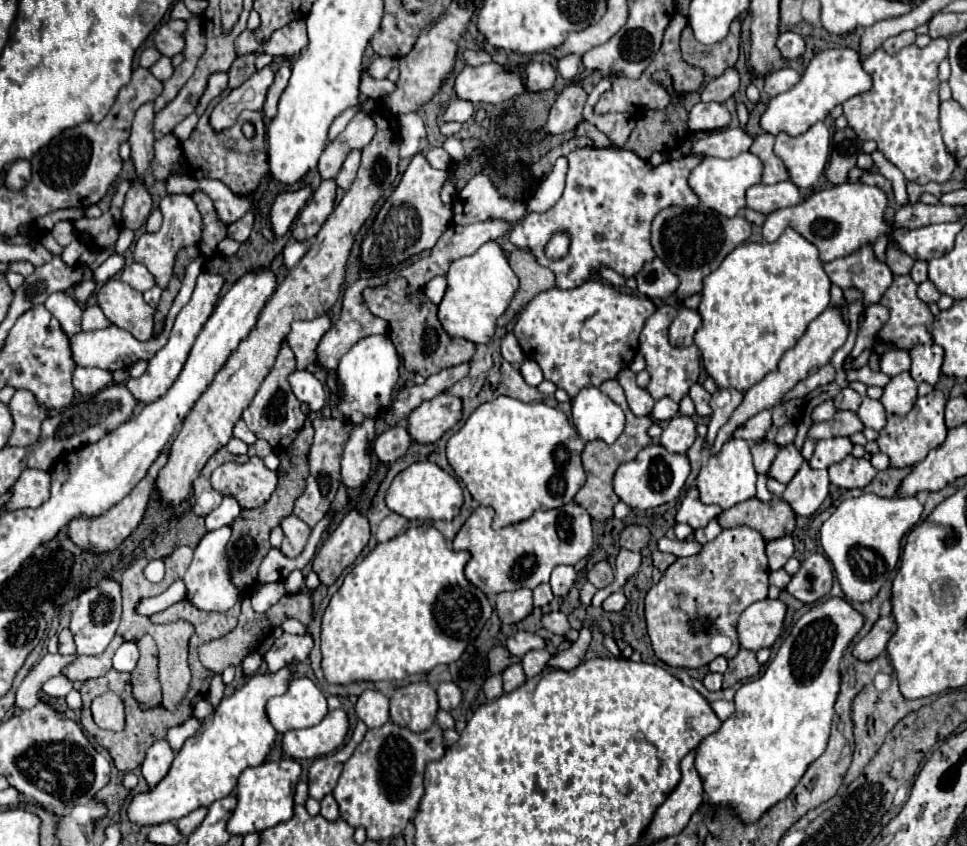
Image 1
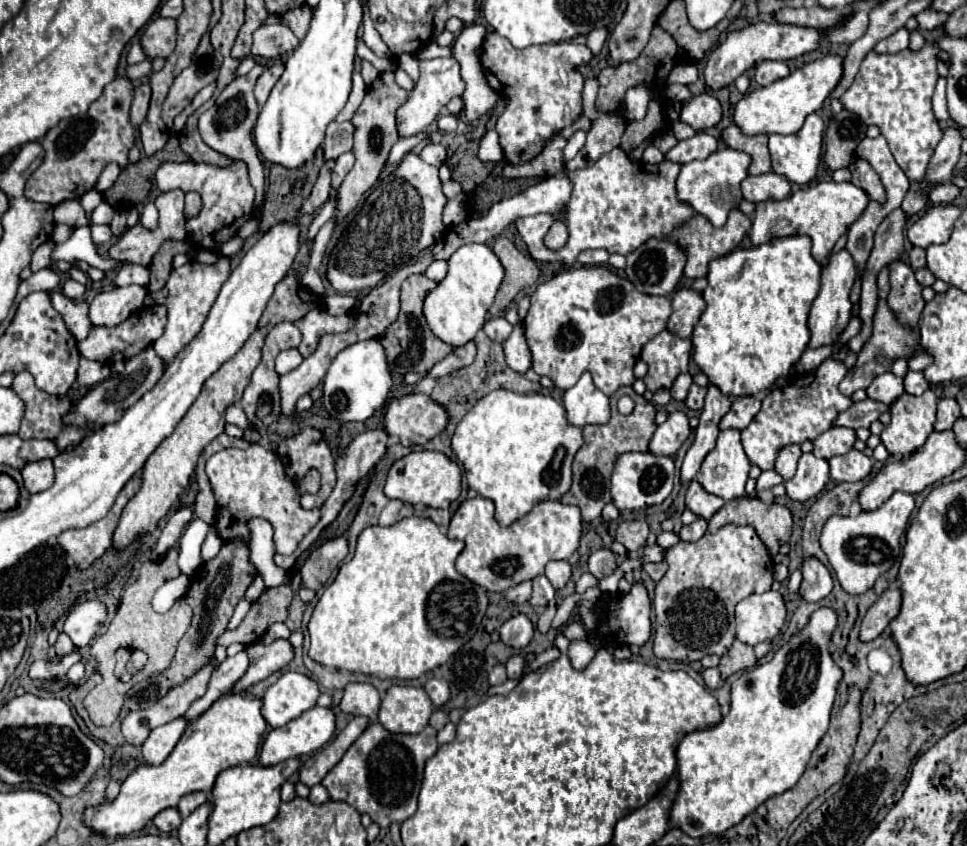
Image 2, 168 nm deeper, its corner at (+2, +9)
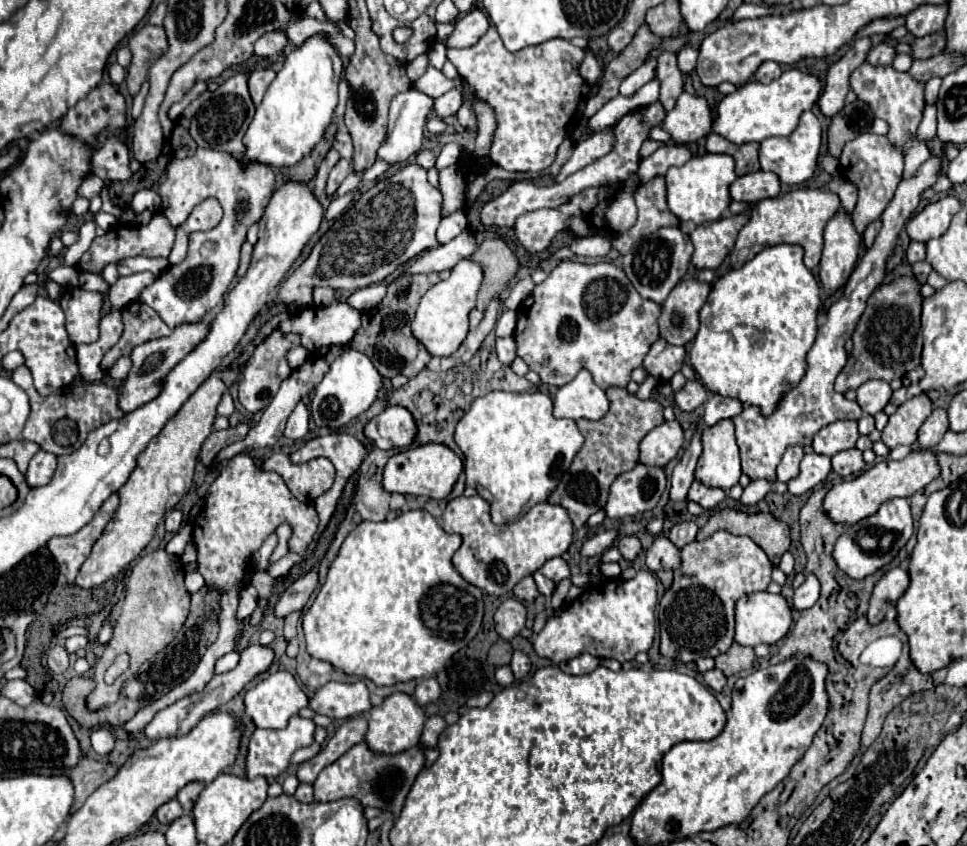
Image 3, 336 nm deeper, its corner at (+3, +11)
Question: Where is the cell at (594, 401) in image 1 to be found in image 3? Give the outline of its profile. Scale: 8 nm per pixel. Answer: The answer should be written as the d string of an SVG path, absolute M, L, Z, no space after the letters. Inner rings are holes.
M581 369L573 381L563 385L553 399L553 415L557 419L591 419L597 421L609 411L605 391L595 385L591 373Z

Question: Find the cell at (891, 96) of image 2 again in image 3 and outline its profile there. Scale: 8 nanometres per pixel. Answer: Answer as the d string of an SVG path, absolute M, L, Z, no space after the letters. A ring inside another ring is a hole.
M863 63L861 67L857 67L851 75L851 89L857 93L857 97L861 101L865 101L871 109L875 117L881 117L889 123L889 139L893 141L893 145L903 147L905 151L905 171L903 177L909 179L917 173L917 169L929 159L929 149L927 143L921 143L915 139L915 131L917 125L921 123L921 115L925 109L923 103L923 83L917 83L909 77L909 73L899 73L895 71L891 65L889 67L873 67L869 63Z

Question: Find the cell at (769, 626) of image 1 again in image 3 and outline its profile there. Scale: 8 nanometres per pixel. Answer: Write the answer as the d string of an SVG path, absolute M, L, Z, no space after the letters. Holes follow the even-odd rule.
M767 591L741 597L735 607L735 617L735 641L743 647L777 643L787 635L793 621L785 597Z

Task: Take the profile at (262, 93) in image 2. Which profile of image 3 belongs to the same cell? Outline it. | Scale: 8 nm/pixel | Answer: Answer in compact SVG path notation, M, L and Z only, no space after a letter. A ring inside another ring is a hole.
M259 69L249 75L249 93L251 93L251 99L255 105L261 103L263 93L273 79L275 79L275 73L271 69Z

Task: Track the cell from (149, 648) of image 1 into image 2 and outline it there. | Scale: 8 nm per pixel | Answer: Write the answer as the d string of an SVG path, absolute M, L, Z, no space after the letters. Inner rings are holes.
M134 649L132 651L132 657L130 657L130 661L128 661L128 671L134 675L134 673L138 673L144 665L146 665L146 661L148 661L148 655L144 653L144 651L138 651L138 649Z

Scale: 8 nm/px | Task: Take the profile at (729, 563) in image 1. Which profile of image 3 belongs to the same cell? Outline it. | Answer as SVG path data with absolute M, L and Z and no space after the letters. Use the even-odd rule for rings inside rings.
M717 531L703 543L693 541L681 549L681 569L659 603L661 655L683 663L725 653L733 643L735 603L755 591L767 591L773 565L765 551L749 537Z

